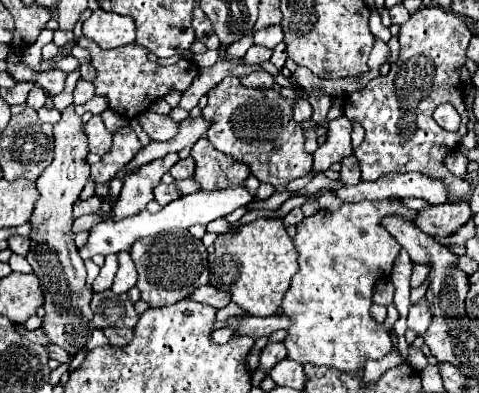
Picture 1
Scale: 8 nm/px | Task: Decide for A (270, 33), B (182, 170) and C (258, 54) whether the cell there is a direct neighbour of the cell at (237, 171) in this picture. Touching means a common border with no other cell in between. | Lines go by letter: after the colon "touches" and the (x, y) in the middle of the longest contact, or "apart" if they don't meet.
A: apart
B: touches (194, 165)
C: apart

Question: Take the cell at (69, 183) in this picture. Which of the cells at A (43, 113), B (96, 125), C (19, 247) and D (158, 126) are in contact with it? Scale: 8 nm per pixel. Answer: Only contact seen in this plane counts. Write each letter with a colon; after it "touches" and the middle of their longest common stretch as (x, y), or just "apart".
A: touches (59, 119)
B: touches (86, 138)
C: touches (30, 246)
D: apart

